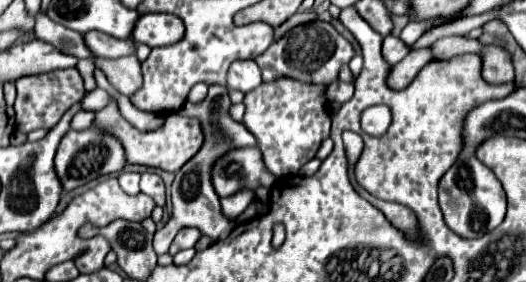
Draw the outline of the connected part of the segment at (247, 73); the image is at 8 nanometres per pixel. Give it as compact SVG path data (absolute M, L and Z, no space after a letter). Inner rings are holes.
M235 61L227 73L227 87L243 93L253 91L261 85L261 71L255 61Z

